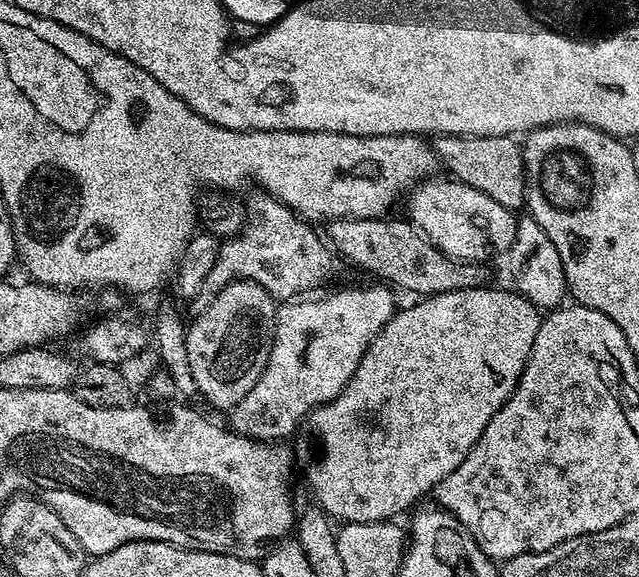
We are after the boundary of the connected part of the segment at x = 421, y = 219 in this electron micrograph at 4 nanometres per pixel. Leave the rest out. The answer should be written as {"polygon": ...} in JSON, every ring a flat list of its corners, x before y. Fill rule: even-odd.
{"polygon":[[426,179,420,185,414,185,408,194,407,217,413,228,419,230,438,251,455,261,485,263,496,253,508,254,517,234,514,210,495,203,491,195,483,195,483,191,475,191,475,187,467,187,461,181,437,180]]}

